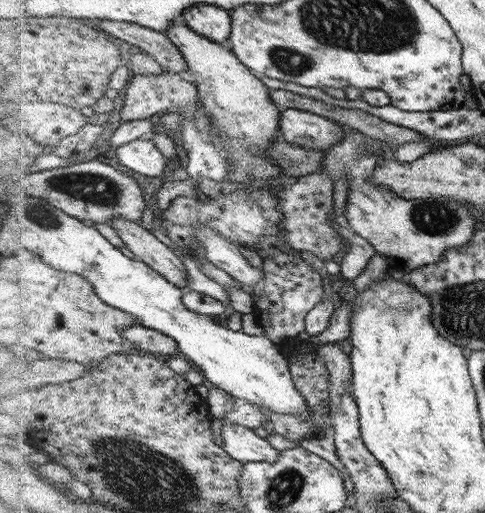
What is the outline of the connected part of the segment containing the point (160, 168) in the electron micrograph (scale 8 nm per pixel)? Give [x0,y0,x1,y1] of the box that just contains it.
[115,138,168,178]

